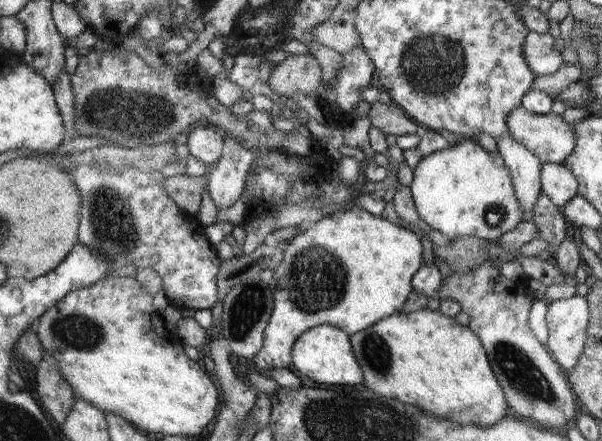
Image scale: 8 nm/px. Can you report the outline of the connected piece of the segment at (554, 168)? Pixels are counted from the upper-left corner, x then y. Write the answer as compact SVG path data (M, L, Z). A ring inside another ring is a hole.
M545 163L541 169L541 191L557 206L566 205L579 193L577 177L563 163Z

